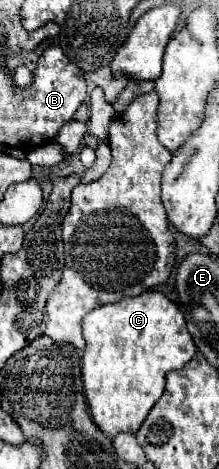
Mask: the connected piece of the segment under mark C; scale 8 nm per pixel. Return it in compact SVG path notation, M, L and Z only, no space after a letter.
M147 290L135 298L123 298L119 302L103 304L91 310L83 318L83 338L87 342L83 352L83 362L81 362L85 398L87 398L93 422L109 438L113 438L117 432L135 434L141 422L151 412L153 404L161 398L165 388L165 374L169 370L183 368L197 352L193 338L187 332L183 312L159 290Z

